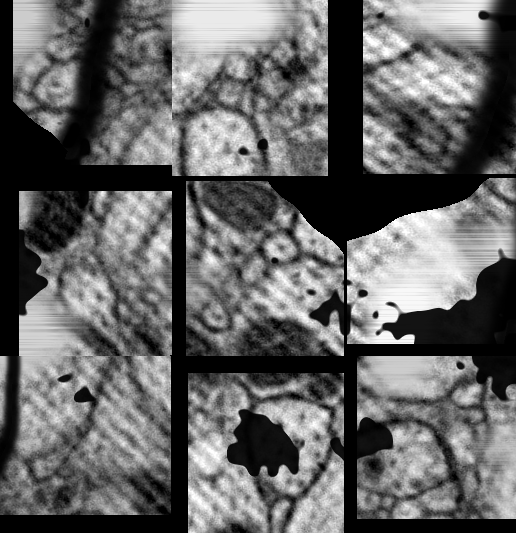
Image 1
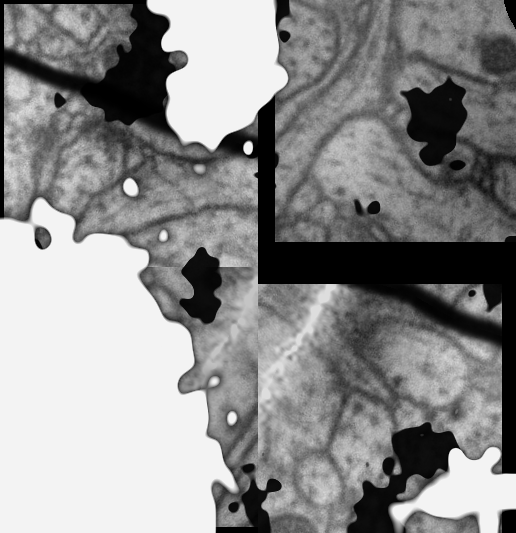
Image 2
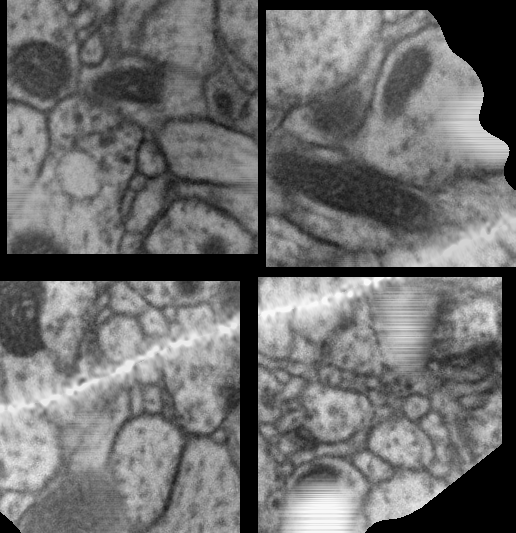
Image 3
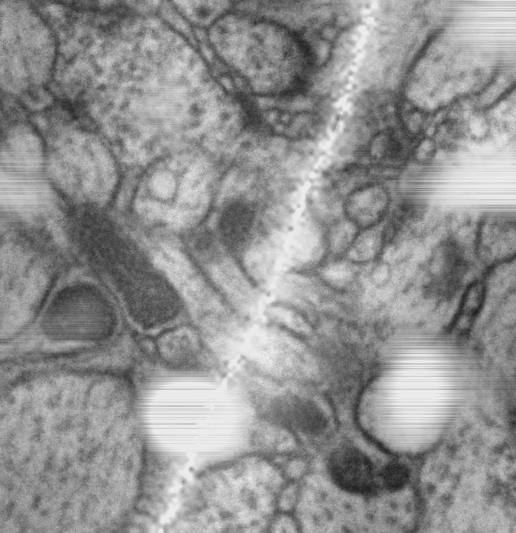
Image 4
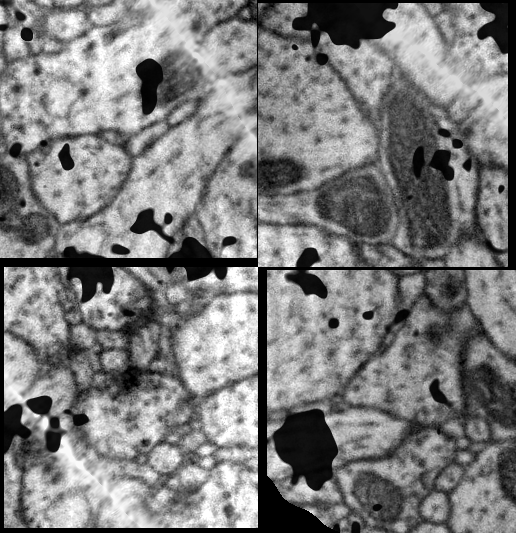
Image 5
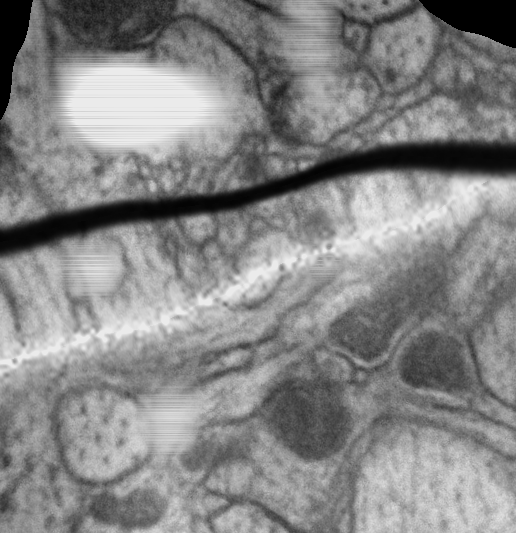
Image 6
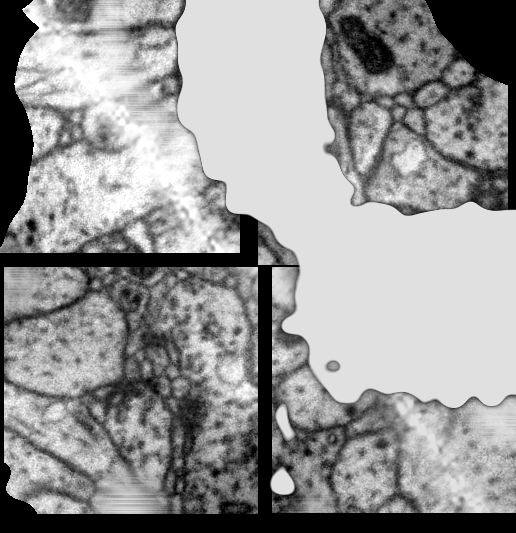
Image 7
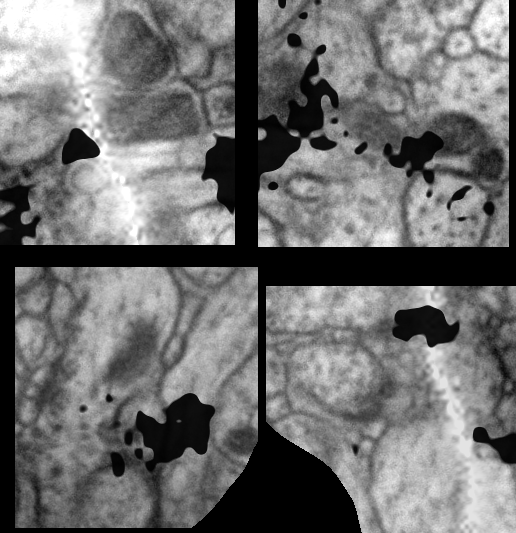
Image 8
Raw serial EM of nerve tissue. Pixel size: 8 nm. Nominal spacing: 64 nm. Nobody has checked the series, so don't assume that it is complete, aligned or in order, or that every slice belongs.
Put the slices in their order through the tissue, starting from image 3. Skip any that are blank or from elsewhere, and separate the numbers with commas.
3, 1, 5, 8, 4, 6, 7, 2

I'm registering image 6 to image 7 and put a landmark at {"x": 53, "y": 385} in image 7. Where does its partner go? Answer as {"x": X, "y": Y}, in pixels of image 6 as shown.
{"x": 231, "y": 62}

